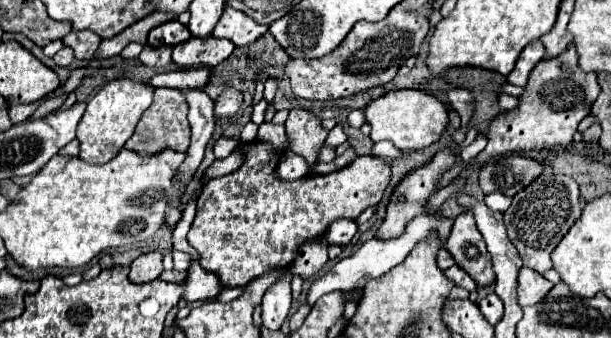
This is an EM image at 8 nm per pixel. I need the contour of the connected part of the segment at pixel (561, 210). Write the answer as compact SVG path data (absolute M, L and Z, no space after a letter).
M541 174L523 188L519 194L513 196L513 204L507 212L503 212L503 224L507 228L507 236L513 246L519 250L523 266L537 270L539 274L553 268L549 254L559 244L559 240L567 234L571 224L579 218L581 204L579 204L579 186L569 176L555 176L555 174Z

